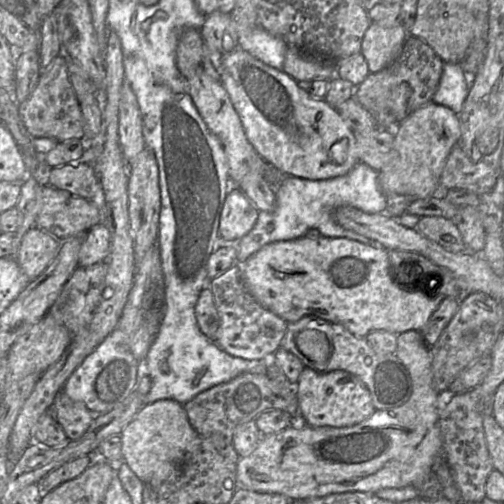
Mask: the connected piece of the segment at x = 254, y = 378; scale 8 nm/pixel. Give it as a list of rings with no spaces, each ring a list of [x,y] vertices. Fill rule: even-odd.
[[[242,373],[228,382],[215,385],[185,403],[184,408],[191,426],[201,438],[219,433],[230,442],[238,425],[255,420],[266,411],[280,409],[294,416],[295,421],[301,420],[295,385],[289,381],[272,380],[260,373]]]

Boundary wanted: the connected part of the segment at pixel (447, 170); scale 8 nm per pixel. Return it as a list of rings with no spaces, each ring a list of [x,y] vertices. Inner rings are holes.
[[[455,145],[441,173],[440,193],[451,189],[464,189],[477,195],[488,195],[499,176],[499,166],[474,162]]]

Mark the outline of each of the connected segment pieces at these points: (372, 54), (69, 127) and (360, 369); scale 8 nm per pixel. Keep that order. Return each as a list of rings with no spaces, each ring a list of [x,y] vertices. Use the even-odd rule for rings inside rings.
[[[371,22],[361,44],[361,55],[369,73],[377,73],[390,65],[400,54],[407,37],[402,24],[382,27]]]
[[[59,54],[51,64],[41,70],[38,82],[22,103],[18,104],[19,117],[32,138],[53,138],[59,143],[84,139],[84,121],[72,84],[68,77],[64,57]]]
[[[305,316],[299,321],[288,323],[280,347],[294,354],[305,367],[319,373],[343,370],[356,376],[369,390],[376,410],[391,409],[403,405],[411,396],[412,381],[410,374],[396,354],[376,353],[365,338],[358,338],[345,327],[323,320],[316,316]],[[304,330],[317,330],[326,335],[332,350],[325,363],[315,363],[305,357],[297,348],[297,336]]]

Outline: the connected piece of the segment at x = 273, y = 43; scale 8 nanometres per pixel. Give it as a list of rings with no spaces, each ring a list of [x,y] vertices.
[[[260,25],[249,34],[238,37],[238,46],[264,64],[282,70],[288,45],[283,39],[268,33]]]

